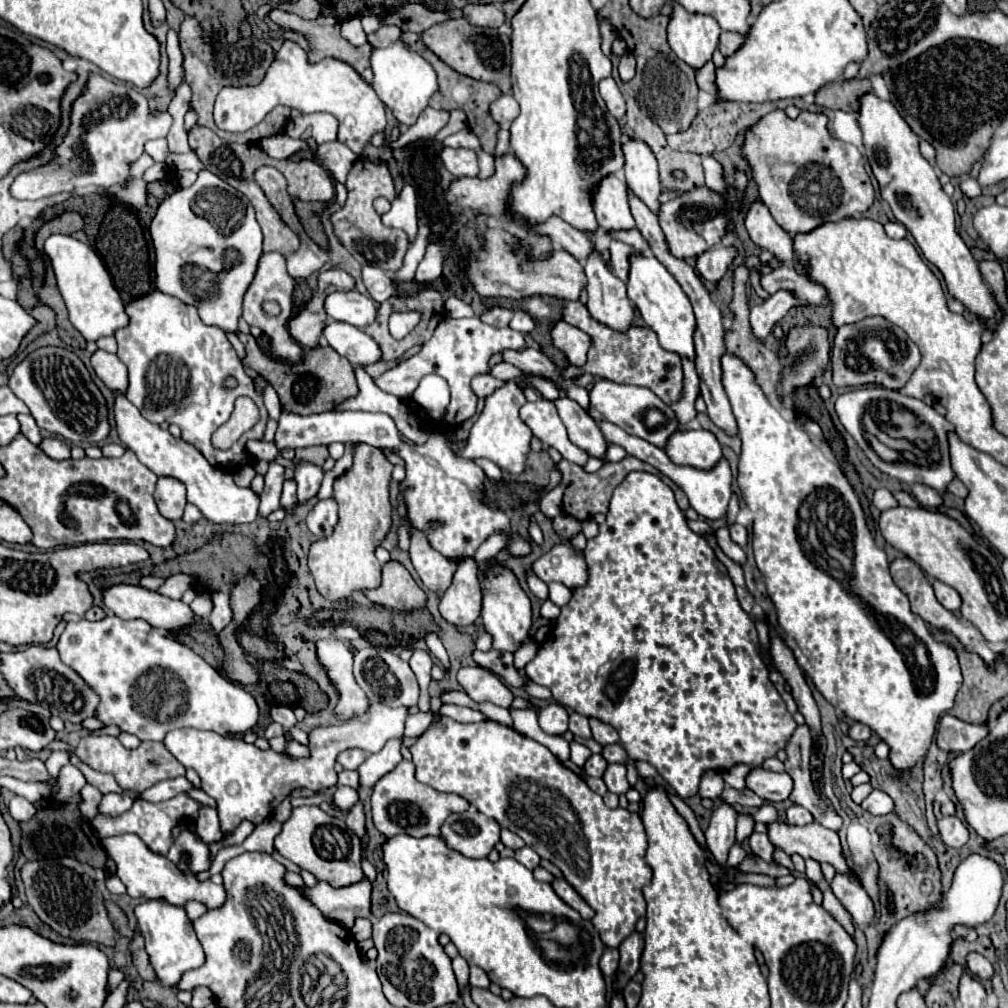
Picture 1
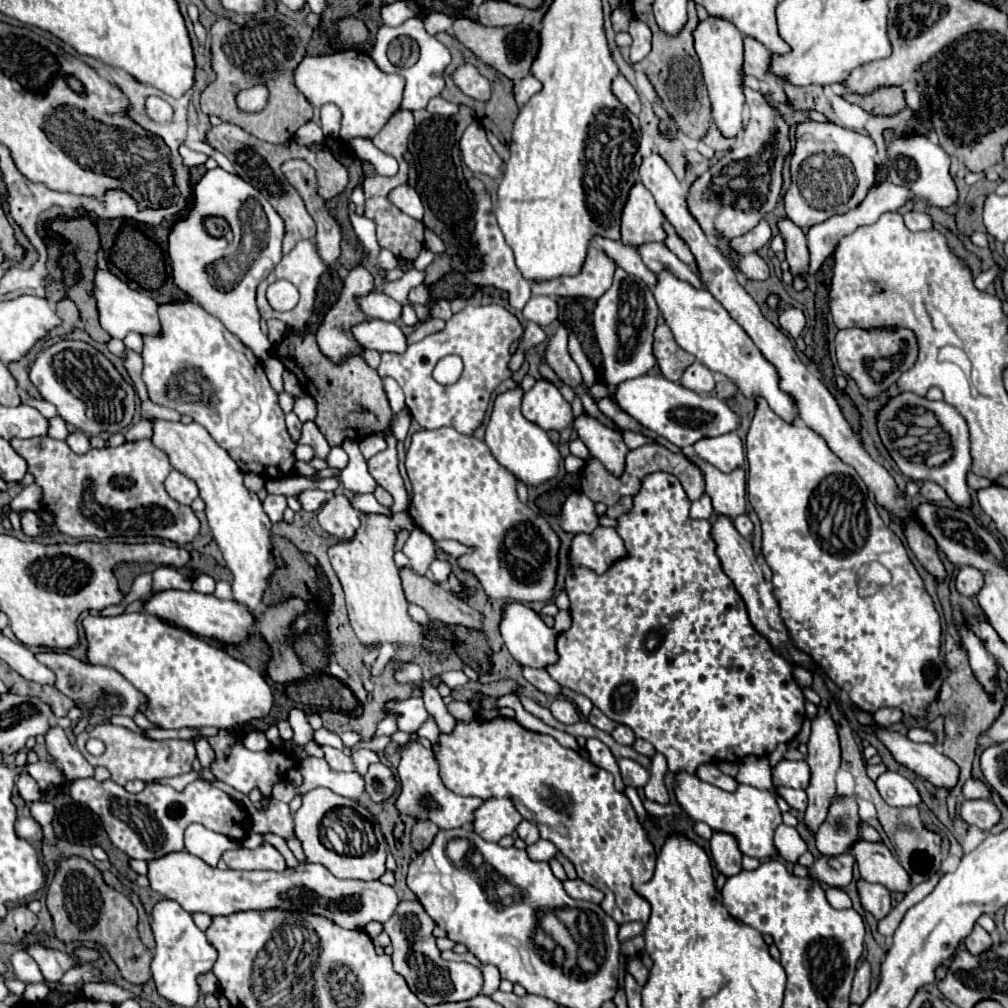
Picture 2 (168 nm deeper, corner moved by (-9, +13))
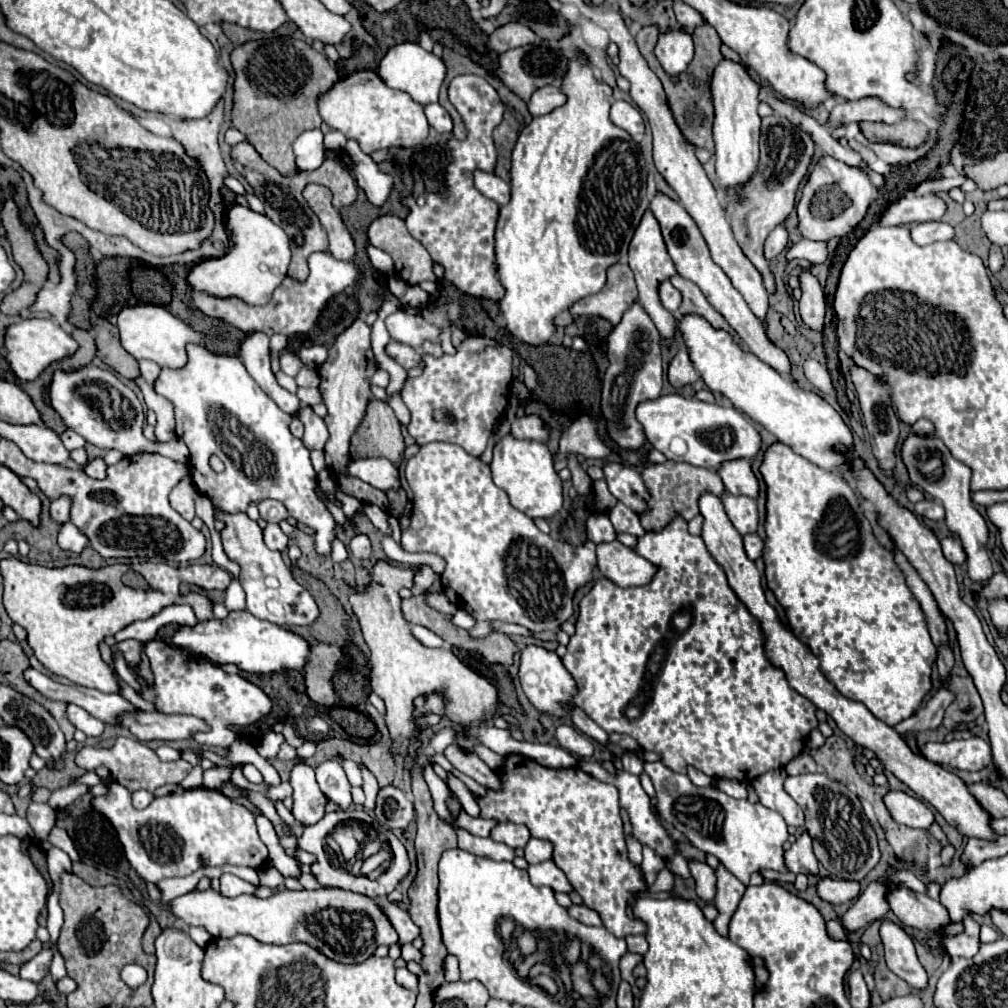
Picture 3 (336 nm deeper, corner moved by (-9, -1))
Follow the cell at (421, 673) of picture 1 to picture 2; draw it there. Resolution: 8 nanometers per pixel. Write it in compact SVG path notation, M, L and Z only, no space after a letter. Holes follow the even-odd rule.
M431 717L419 731L417 731L417 735L419 737L425 737L425 739L429 739L433 745L439 741L439 727L437 727L437 723L435 723L435 719Z

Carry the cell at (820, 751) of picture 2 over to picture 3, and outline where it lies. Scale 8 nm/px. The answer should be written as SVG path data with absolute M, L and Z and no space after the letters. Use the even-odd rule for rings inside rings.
M803 831L801 837L791 845L791 849L785 851L785 863L793 873L817 873L819 863L813 853L813 839L807 831Z

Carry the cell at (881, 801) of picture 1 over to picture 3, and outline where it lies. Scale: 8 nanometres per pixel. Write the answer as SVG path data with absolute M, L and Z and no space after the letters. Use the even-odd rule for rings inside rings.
M887 791L883 795L883 803L891 817L901 825L927 829L933 823L931 809L921 799L915 799L903 791Z

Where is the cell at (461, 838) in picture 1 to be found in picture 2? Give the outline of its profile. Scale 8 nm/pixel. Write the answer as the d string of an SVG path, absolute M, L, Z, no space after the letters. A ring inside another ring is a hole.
M489 799L475 811L473 829L487 841L499 841L511 835L523 817L517 813L509 799Z

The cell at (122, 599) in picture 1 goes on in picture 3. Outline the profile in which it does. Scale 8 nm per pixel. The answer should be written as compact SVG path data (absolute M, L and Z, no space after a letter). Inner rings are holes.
M229 611L225 619L207 619L197 621L193 627L183 625L177 631L177 645L185 647L191 655L201 655L215 665L233 663L241 671L249 673L275 673L281 669L301 671L307 663L309 643L301 635L295 635L283 627L277 627L269 621L261 621L249 611Z

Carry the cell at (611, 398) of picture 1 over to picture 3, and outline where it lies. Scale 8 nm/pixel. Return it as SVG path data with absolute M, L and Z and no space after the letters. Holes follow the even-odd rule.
M661 395L657 399L645 399L637 405L635 417L641 423L651 447L661 451L671 461L685 461L697 467L717 469L725 459L751 459L761 447L761 437L753 419L733 407L703 403L695 397L687 399L681 395ZM673 439L681 439L685 443L685 453L673 453Z

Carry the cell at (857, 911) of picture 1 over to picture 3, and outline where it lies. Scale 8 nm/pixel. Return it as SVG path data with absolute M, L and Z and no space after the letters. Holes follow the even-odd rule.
M885 917L881 919L879 935L881 935L881 941L883 941L887 967L895 975L905 979L911 987L923 989L927 985L927 973L917 959L913 939L903 931L901 925L897 925L897 923L893 923Z

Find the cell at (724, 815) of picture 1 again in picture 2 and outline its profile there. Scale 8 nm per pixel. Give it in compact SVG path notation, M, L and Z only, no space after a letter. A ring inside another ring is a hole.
M713 833L711 837L711 855L715 861L715 867L721 875L733 877L737 875L741 867L741 851L737 847L737 841L727 833Z

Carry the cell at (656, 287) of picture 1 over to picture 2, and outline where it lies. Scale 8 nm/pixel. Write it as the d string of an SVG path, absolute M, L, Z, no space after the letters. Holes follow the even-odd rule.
M663 271L657 277L659 283L655 285L653 295L657 299L661 315L665 317L665 323L675 335L677 345L691 353L707 369L729 377L747 399L755 401L763 397L781 419L789 423L797 421L799 413L795 401L789 393L781 391L777 369L763 357L763 353L741 329L741 325L727 313L727 309L707 289L695 289L693 285L673 277L669 271Z

